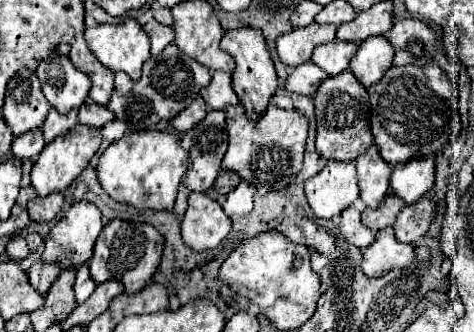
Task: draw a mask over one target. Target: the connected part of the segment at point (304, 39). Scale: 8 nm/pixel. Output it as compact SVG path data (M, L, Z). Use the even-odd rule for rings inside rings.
M311 23L307 27L301 29L293 29L285 35L277 37L277 53L279 59L287 65L287 67L297 67L305 61L311 59L311 53L317 45L333 41L335 39L335 31L337 25L319 25L319 23Z

